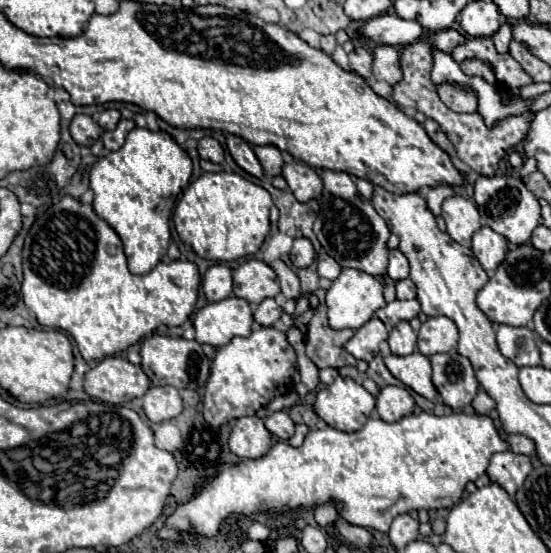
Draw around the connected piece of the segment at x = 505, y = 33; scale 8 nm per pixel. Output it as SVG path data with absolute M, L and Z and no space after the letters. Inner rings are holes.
M502 24L500 30L492 36L492 40L494 40L494 46L496 46L496 52L498 52L498 54L508 52L508 44L510 44L510 40L512 40L510 26L508 26L508 24Z

